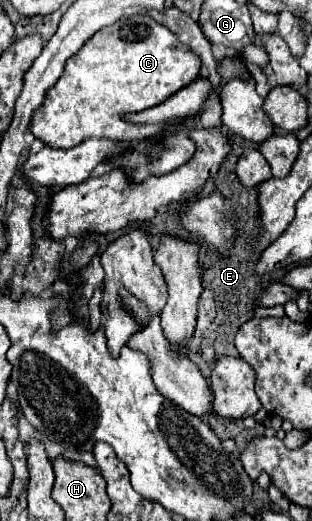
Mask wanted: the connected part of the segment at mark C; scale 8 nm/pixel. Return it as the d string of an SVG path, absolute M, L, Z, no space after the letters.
M131 16L123 18L107 28L95 32L83 48L71 56L65 64L63 76L45 92L43 104L33 112L31 132L43 144L51 148L73 148L89 138L107 138L117 142L141 142L145 138L153 138L159 132L159 126L133 126L121 118L127 112L141 112L151 106L165 102L177 90L185 88L199 76L199 56L191 52L185 44L181 44L167 28L157 24L149 16Z

